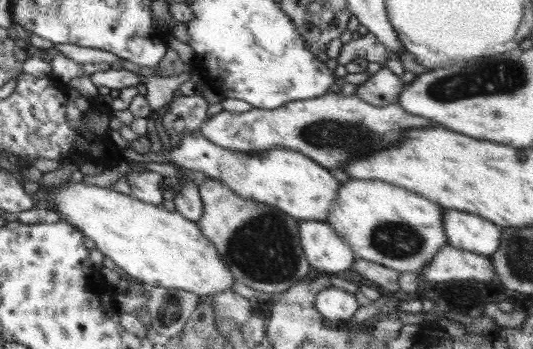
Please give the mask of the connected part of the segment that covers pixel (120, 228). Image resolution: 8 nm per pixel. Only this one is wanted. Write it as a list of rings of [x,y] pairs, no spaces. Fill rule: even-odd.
[[[72,181],[55,188],[47,201],[54,204],[61,221],[68,223],[85,237],[93,240],[105,258],[111,259],[133,279],[148,287],[179,288],[181,291],[193,292],[200,299],[206,299],[221,292],[233,292],[235,278],[217,253],[215,245],[203,236],[203,233],[199,231],[199,226],[185,219],[177,211],[171,212],[164,206],[143,202],[112,188]]]

